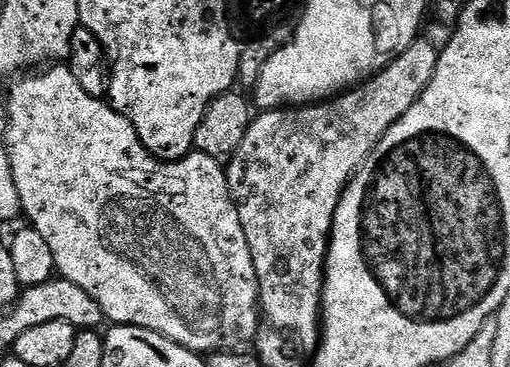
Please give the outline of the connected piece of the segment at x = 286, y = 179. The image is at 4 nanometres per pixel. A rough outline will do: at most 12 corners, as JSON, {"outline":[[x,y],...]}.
{"outline":[[419,37],[226,164],[261,315],[307,351],[348,183],[421,97]]}

